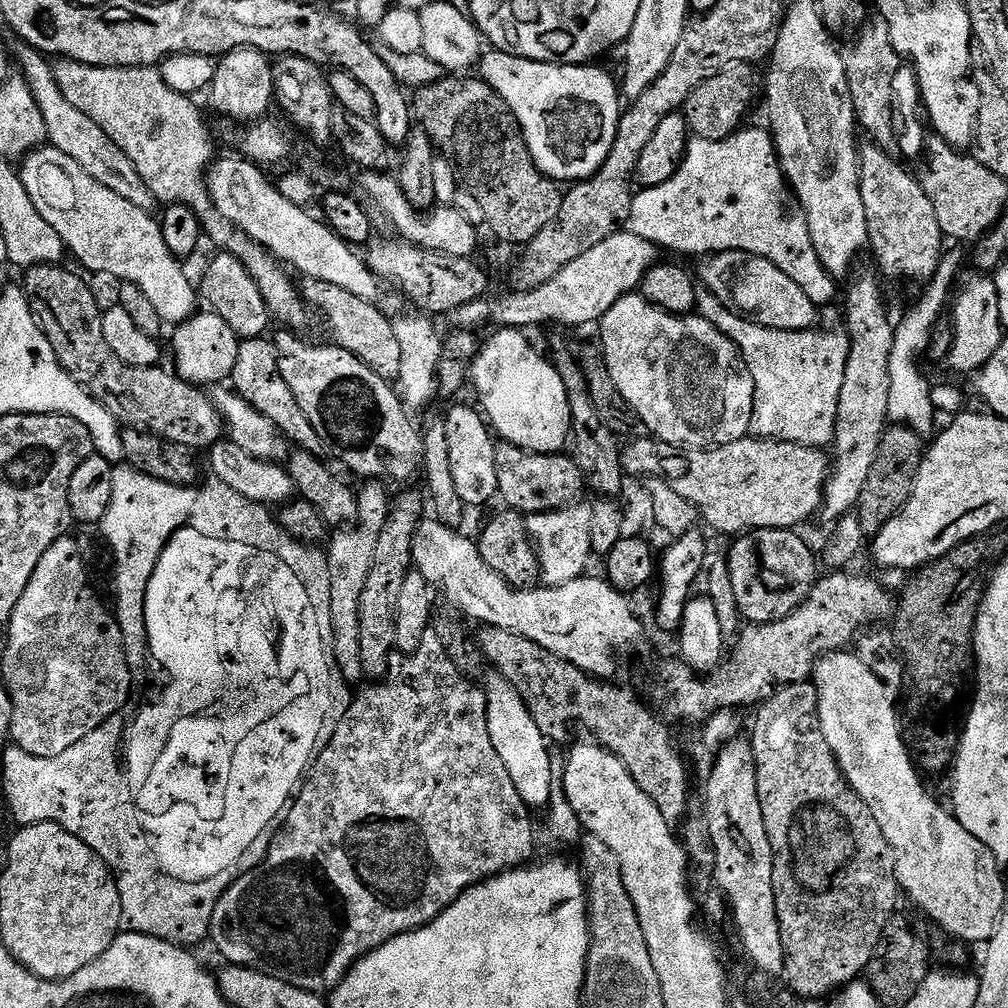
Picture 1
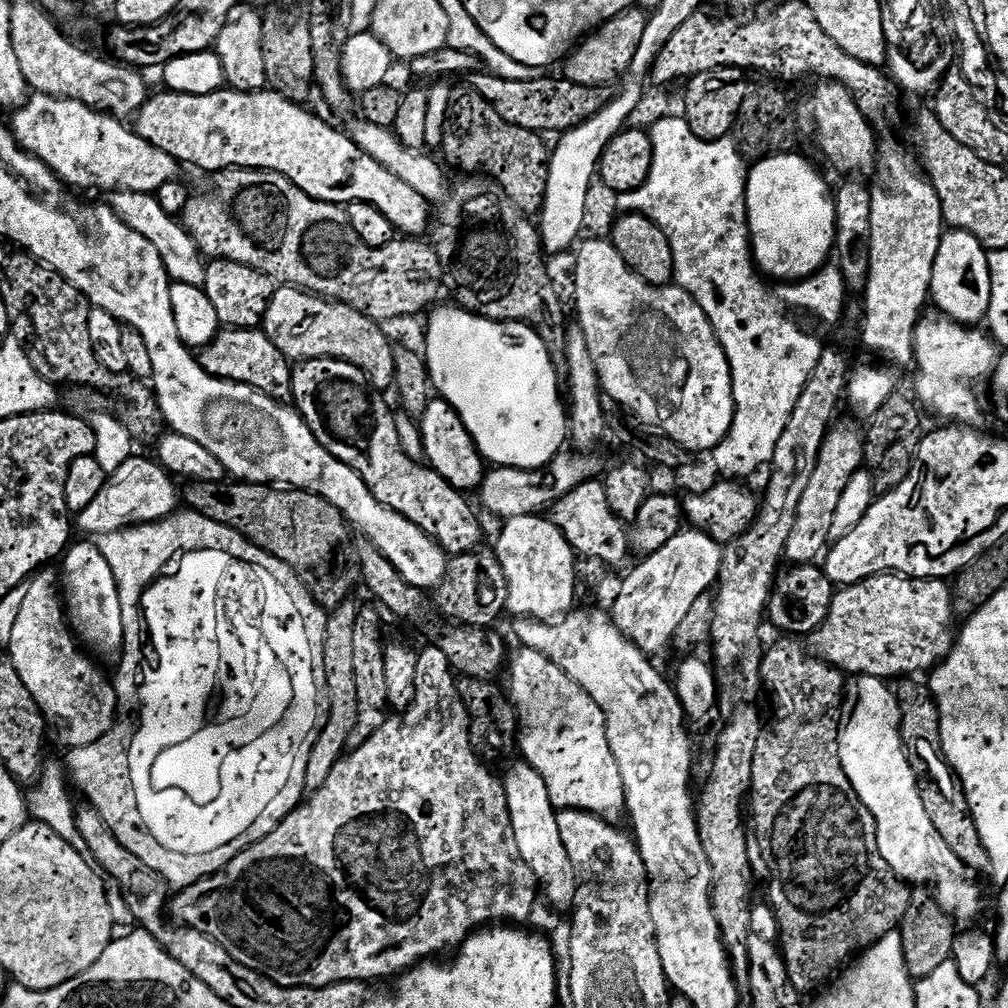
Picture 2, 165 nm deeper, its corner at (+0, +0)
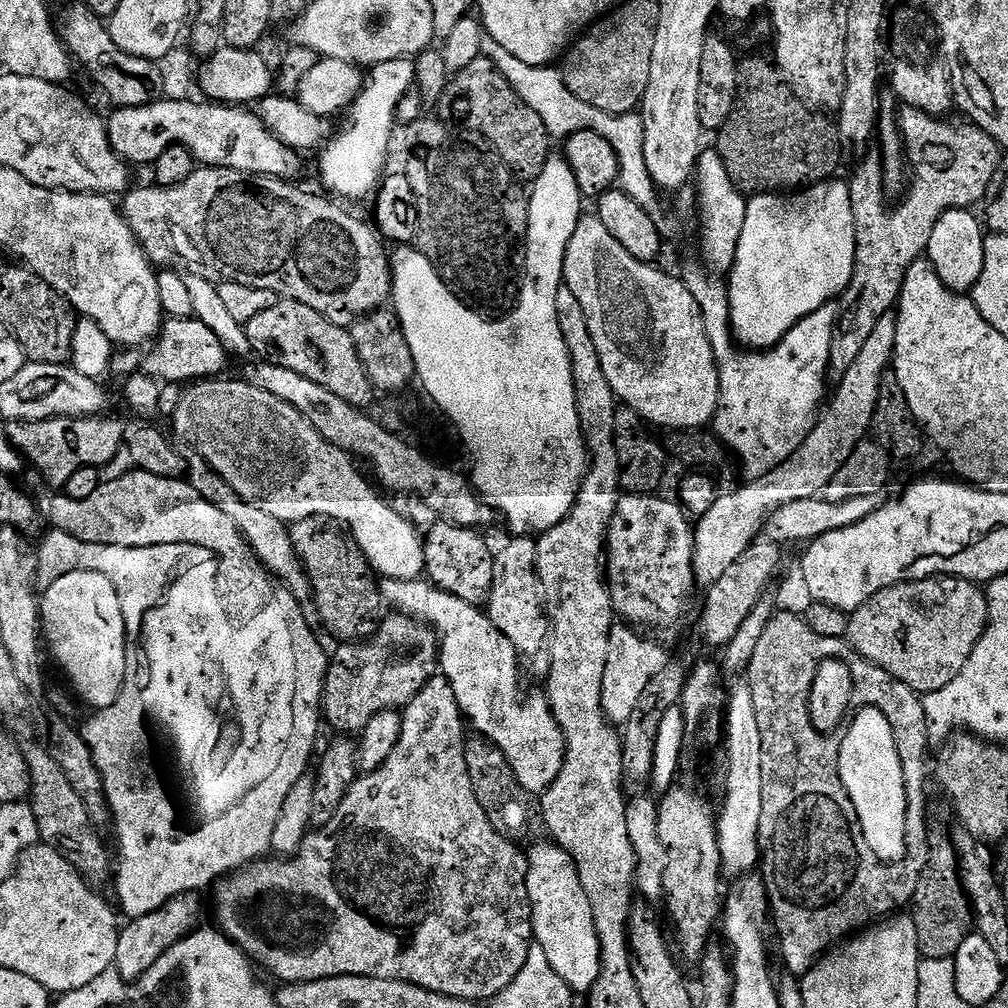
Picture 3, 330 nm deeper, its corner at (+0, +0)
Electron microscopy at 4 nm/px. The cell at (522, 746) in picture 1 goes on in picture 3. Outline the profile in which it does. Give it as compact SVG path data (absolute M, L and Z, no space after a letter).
M555 842L536 844L527 849L528 857L528 897L532 903L532 935L535 943L546 952L550 966L557 971L570 986L573 993L587 994L592 990L592 983L600 973L600 939L594 926L594 914L590 906L590 898L586 898L586 890L580 881L576 863L568 853Z

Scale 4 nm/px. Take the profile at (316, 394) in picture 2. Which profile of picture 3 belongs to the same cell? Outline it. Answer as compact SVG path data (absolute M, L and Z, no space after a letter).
M443 522L436 524L426 532L424 556L426 576L431 583L465 600L467 604L483 605L492 594L492 587L496 585L497 557L492 556L492 548L479 535L477 529L466 528L463 524Z

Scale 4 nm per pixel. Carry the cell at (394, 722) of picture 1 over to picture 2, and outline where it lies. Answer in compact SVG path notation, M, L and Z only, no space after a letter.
M435 646L421 647L418 653L417 694L413 704L402 714L388 719L370 739L362 742L362 746L351 749L337 762L334 770L330 770L330 778L322 782L317 792L311 793L299 808L278 826L274 826L270 834L257 838L254 846L244 848L242 854L238 854L224 867L223 872L213 872L189 888L177 891L170 900L170 916L175 923L214 938L214 942L226 946L226 950L230 950L230 954L234 954L242 966L250 966L250 970L258 970L262 975L269 976L278 982L278 986L321 988L347 980L373 982L379 976L395 977L429 958L439 957L436 955L447 948L459 949L473 932L485 926L497 922L530 920L538 897L538 881L535 872L526 866L518 850L503 779L499 775L495 776L492 773L495 771L474 750L472 722L466 706L459 698L456 684L458 676L446 654L442 654L442 650Z

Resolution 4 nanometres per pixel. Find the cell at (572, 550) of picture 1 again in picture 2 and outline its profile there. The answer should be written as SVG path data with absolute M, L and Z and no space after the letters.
M543 515L523 516L507 521L506 526L496 540L494 551L502 570L506 574L508 583L508 607L513 617L527 618L529 620L542 620L545 622L563 618L573 611L576 600L576 563L578 557L570 546L570 542L562 534L562 530L550 526Z

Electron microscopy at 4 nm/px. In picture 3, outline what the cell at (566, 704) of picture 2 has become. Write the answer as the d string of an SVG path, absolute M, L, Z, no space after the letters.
M427 579L388 580L386 596L400 607L397 609L401 613L425 621L436 629L442 641L438 668L452 683L467 723L471 727L473 724L479 735L497 744L502 754L506 754L525 793L543 794L564 766L564 732L545 693L545 697L540 692L524 696L520 689L521 657L510 638L496 628L487 611L443 592Z

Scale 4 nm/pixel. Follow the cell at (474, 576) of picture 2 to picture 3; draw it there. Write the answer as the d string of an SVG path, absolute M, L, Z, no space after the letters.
M385 615L379 630L367 640L341 643L340 649L331 653L331 664L324 679L322 709L324 708L325 718L340 731L337 733L356 734L352 732L362 731L381 714L391 713L391 708L403 709L437 675L441 641L436 629L414 616L395 615Z

